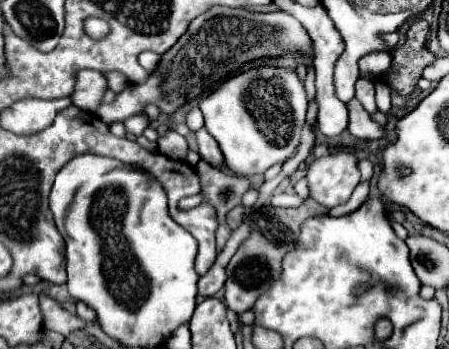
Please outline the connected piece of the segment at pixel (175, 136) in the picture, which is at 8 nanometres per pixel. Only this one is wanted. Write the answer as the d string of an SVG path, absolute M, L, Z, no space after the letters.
M168 130L164 134L164 138L158 138L158 152L168 156L170 160L180 160L184 162L186 160L186 152L188 152L188 144L186 144L186 138L180 136L178 132L174 130Z

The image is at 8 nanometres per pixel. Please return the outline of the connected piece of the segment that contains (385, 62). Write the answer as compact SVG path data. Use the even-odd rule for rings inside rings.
M388 52L367 54L359 60L358 64L360 75L372 80L376 80L378 76L382 76L382 72L386 74L390 70L390 66L392 66Z

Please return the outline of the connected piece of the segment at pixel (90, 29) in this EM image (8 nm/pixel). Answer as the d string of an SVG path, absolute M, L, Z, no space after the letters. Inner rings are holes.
M88 18L86 20L86 34L92 38L92 40L102 40L108 36L110 32L110 26L104 22L104 20L98 20L98 18Z

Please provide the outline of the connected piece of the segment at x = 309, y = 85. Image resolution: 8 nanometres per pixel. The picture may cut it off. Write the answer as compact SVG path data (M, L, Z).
M312 65L307 67L307 74L306 74L304 86L308 101L312 102L316 97L315 70Z

